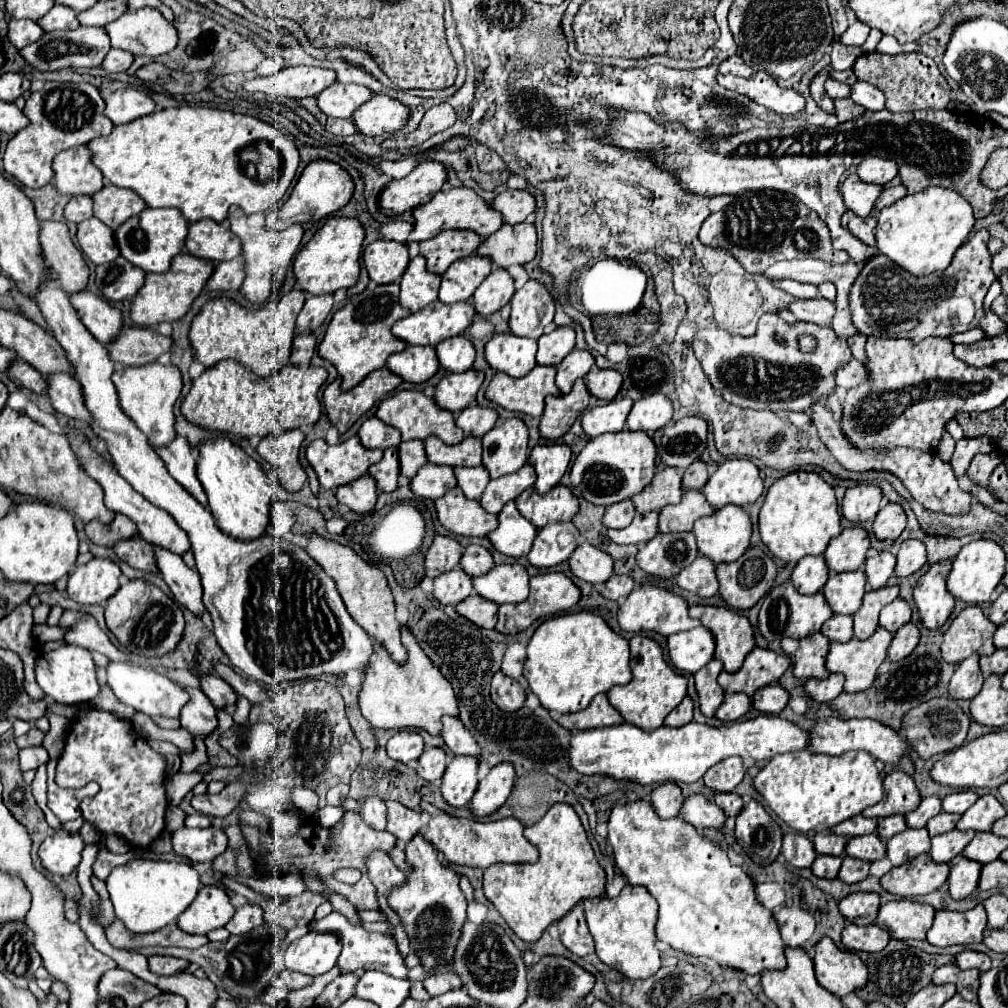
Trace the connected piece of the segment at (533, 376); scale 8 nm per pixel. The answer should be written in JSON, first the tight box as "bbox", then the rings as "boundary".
{"bbox":[485,364,561,418],"boundary":[[[537,364],[527,376],[511,378],[503,372],[497,372],[487,386],[485,396],[513,412],[523,412],[539,418],[545,408],[547,394],[561,394],[555,386],[555,366]]]}

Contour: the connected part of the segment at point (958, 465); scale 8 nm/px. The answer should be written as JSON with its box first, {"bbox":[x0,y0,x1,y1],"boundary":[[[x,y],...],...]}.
{"bbox":[951,436,993,476],"boundary":[[[981,436],[981,438],[963,438],[963,440],[957,440],[957,446],[955,446],[955,454],[951,458],[951,466],[953,466],[953,472],[957,472],[959,476],[963,476],[969,468],[969,462],[975,454],[985,454],[985,452],[993,452],[993,442],[987,438],[987,436]]]}

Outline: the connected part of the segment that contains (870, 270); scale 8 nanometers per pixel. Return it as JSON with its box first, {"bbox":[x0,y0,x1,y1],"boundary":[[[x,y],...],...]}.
{"bbox":[849,228,1001,342],"boundary":[[[987,228],[977,230],[977,234],[955,252],[953,262],[945,270],[925,278],[901,270],[901,266],[883,254],[873,256],[857,276],[849,294],[853,324],[865,336],[893,336],[915,342],[927,336],[953,336],[975,326],[985,326],[991,336],[999,334],[1001,320],[983,310],[983,298],[995,280],[987,248],[989,238]]]}

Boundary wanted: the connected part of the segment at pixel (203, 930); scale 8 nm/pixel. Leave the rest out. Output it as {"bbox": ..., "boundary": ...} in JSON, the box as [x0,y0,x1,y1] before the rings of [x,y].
{"bbox":[177,886,235,934],"boundary":[[[203,886],[191,906],[177,918],[177,926],[187,934],[207,934],[223,928],[235,914],[229,896],[219,886]]]}

